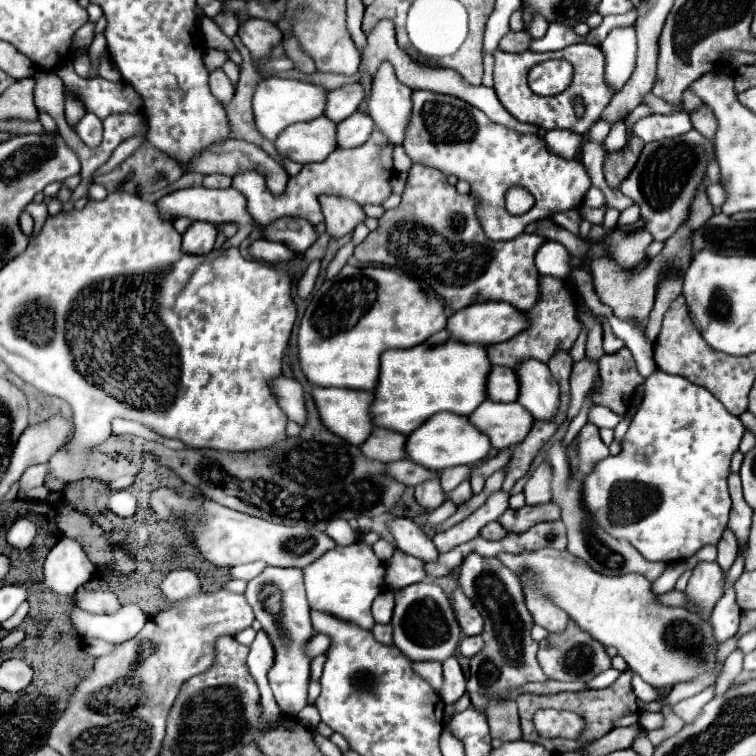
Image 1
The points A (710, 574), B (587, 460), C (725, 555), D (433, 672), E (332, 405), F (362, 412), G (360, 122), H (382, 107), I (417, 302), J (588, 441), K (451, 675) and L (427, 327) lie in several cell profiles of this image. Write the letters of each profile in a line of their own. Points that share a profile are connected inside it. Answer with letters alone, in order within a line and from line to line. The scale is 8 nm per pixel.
A
B J
C
D
E F
G
H
I L
K

